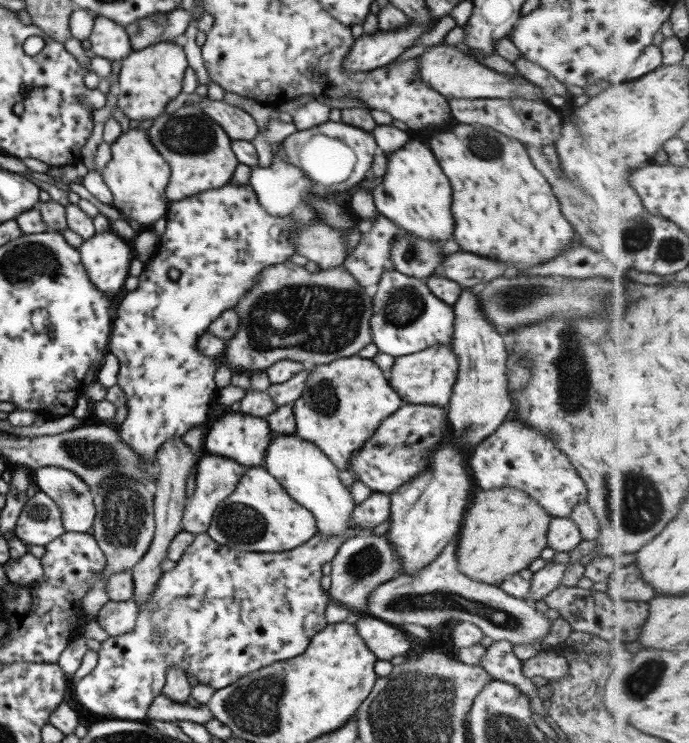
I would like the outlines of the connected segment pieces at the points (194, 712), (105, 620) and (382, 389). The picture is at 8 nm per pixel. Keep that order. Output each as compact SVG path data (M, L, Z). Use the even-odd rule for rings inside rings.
M160 693L150 704L147 712L146 721L148 720L166 720L168 722L176 722L182 719L192 721L198 724L204 724L206 721L212 719L214 714L206 705L201 708L192 708L188 703L177 704L171 702Z
M133 599L120 602L110 600L109 604L97 612L96 619L109 635L126 634L136 625L138 608Z
M356 354L311 367L306 388L292 406L295 436L314 444L338 471L350 471L354 454L366 445L382 425L382 420L402 406L402 399L372 359Z

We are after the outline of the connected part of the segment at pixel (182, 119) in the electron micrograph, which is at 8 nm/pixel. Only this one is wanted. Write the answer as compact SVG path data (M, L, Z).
M184 104L171 114L164 112L154 119L154 123L147 130L152 146L158 150L158 154L162 154L162 158L171 168L166 187L166 198L169 202L230 183L239 163L231 148L232 140L220 124L197 105Z

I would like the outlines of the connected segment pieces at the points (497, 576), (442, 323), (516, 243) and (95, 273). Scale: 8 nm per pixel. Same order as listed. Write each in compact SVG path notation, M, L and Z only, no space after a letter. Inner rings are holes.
M507 487L506 489L479 491L472 500L472 506L466 510L459 531L456 549L458 569L468 578L490 585L498 585L506 578L529 569L529 565L535 562L542 550L548 546L547 534L550 519L550 514L522 490Z
M396 269L386 270L372 296L373 313L370 318L372 343L380 352L399 357L414 354L432 346L452 344L454 340L453 305L436 298L426 279L402 274Z
M457 122L447 128L432 136L430 148L454 190L454 238L460 250L512 264L505 272L509 277L564 254L576 232L562 216L546 178L532 166L526 148L488 126Z
M110 230L94 234L92 238L86 239L80 245L79 250L80 258L82 258L82 264L86 268L88 278L94 282L94 286L98 290L112 295L124 286L124 282L129 276L128 268L130 267L130 262L136 254L129 240L118 236L116 232Z

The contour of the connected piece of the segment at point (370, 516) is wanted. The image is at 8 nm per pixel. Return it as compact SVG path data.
M382 492L372 494L354 509L354 525L365 532L371 532L374 526L382 525L390 518L390 498Z

